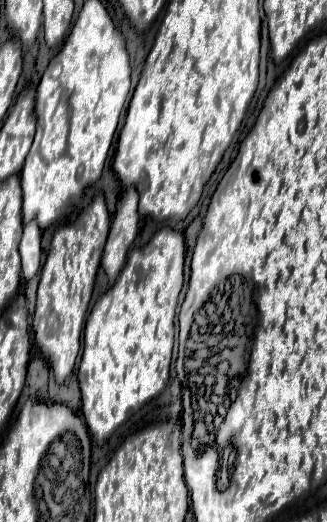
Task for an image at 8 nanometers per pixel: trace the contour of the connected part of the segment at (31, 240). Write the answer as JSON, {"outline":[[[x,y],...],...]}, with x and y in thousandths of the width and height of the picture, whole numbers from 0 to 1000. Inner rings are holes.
{"outline":[[[80,425],[73,429],[73,448],[61,464],[61,490],[67,490],[67,529],[92,536],[116,513],[122,513],[122,437],[110,425]]]}

